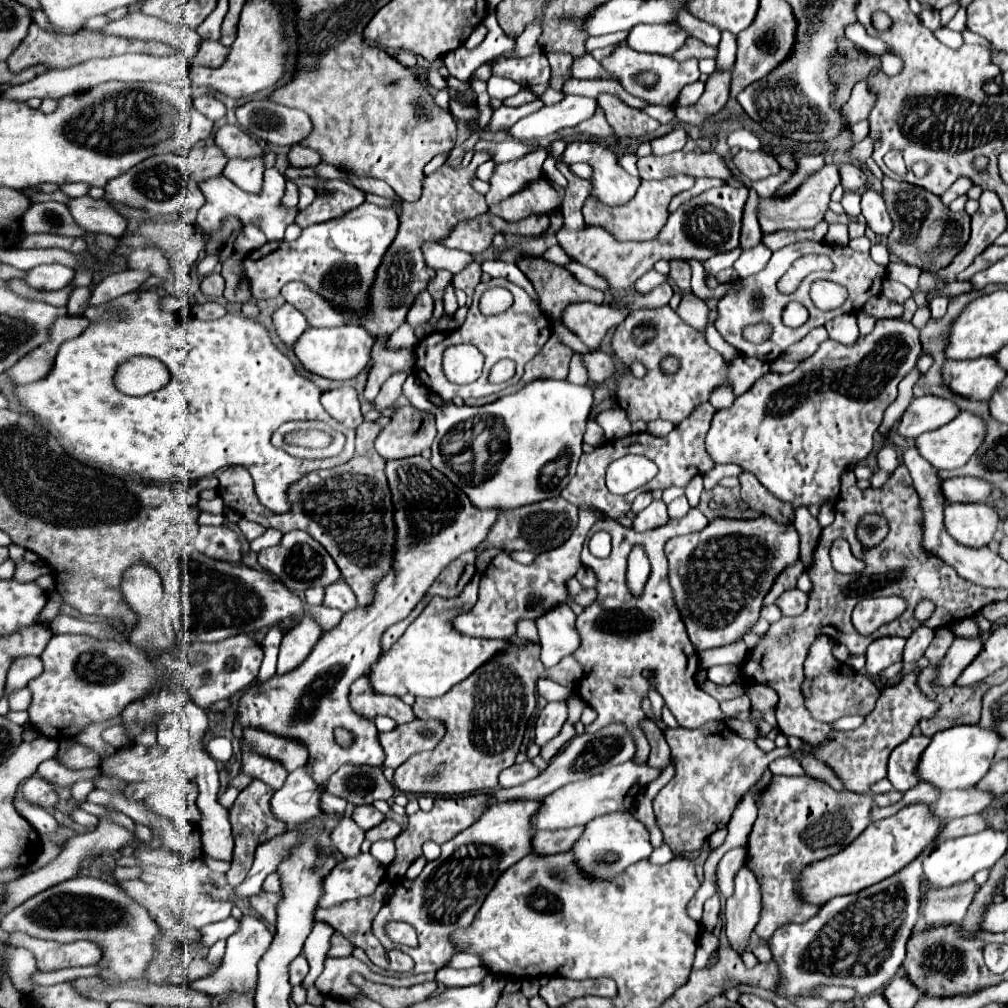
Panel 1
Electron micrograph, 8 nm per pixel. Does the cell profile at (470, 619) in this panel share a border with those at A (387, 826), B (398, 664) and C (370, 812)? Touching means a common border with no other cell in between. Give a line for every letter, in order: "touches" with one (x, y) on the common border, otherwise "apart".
A: apart
B: touches (467, 608)
C: apart

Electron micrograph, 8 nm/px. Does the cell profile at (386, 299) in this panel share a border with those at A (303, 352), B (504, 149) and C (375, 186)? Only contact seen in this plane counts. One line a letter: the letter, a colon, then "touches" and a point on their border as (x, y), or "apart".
A: touches (368, 331)
B: touches (485, 151)
C: touches (401, 210)

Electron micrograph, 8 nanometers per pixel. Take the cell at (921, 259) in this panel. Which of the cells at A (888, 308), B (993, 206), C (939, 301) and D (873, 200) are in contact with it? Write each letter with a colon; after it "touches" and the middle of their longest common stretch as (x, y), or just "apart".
A: apart
B: touches (957, 254)
C: apart
D: touches (888, 214)

